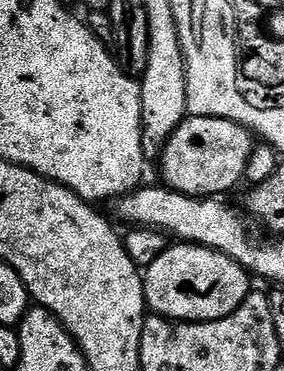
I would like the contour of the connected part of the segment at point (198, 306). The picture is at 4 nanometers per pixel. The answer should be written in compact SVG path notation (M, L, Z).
M172 243L150 267L143 270L144 304L155 316L167 317L169 321L217 321L230 315L248 297L250 274L234 259L204 245Z

